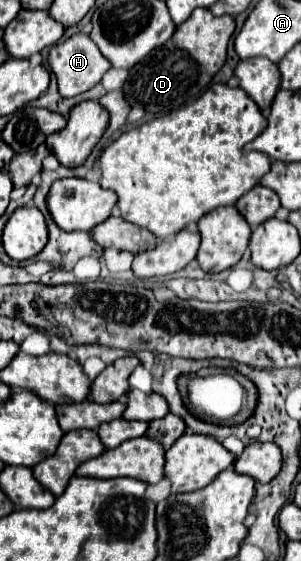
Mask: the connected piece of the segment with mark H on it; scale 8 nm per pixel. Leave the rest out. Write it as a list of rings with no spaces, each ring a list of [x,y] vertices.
[[[74,34],[66,42],[52,46],[48,64],[58,78],[58,90],[64,98],[94,88],[110,68],[110,62],[84,34]]]

